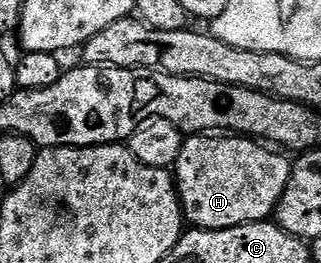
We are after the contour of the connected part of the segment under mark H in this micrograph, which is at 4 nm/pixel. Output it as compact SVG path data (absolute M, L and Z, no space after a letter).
M194 133L183 138L180 157L172 168L185 222L203 231L219 231L269 220L288 185L291 160L286 160L281 150L256 139L214 137Z

